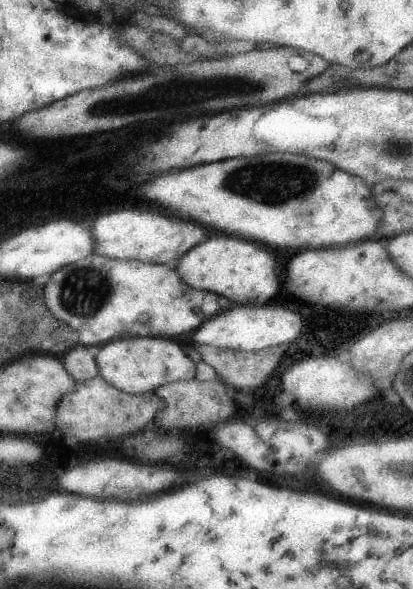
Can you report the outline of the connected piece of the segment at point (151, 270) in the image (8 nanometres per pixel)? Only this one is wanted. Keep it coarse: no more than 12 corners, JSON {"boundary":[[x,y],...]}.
{"boundary":[[89,254],[44,304],[97,349],[173,338],[221,312],[175,268]]}

